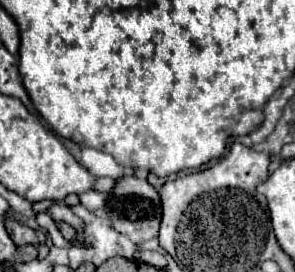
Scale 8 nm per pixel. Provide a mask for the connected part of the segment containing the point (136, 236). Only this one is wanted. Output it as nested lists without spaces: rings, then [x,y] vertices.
[[[134,175],[120,177],[120,179],[116,179],[112,191],[108,193],[104,213],[108,215],[112,227],[118,233],[126,235],[134,243],[142,243],[142,241],[158,235],[158,227],[160,227],[160,219],[162,219],[160,195],[156,193],[156,189],[146,179],[140,179]]]

